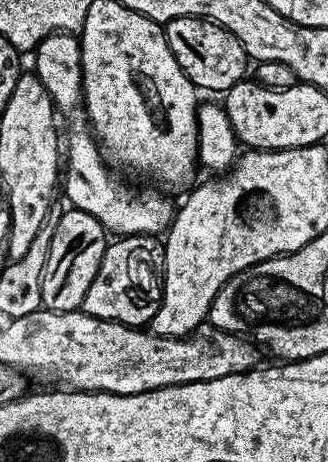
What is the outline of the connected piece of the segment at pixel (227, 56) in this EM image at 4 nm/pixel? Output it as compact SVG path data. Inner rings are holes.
M175 18L164 26L164 35L170 44L170 52L174 52L174 60L182 68L184 75L193 82L201 91L220 90L227 92L230 87L245 81L247 72L250 70L248 53L242 48L242 44L232 35L229 30L222 28L217 22L211 22L205 18Z

